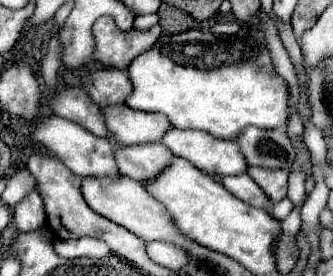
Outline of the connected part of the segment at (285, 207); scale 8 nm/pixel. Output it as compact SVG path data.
M283 199L283 201L279 201L279 203L273 203L273 207L269 209L269 213L277 219L277 221L283 221L289 213L291 213L291 209L293 209L293 203L291 203L291 199Z

